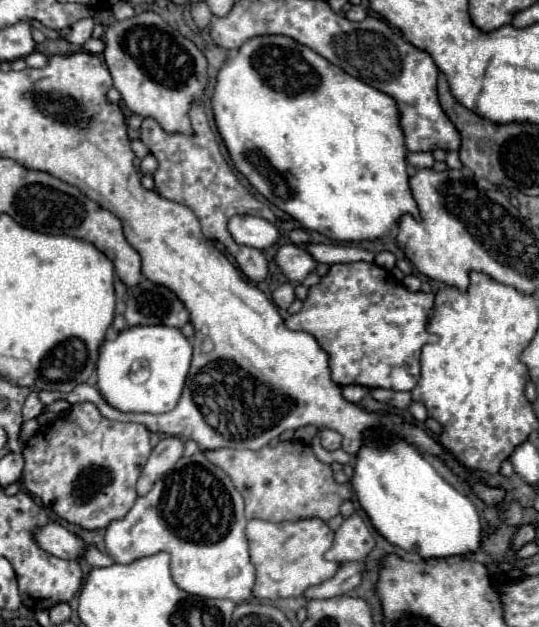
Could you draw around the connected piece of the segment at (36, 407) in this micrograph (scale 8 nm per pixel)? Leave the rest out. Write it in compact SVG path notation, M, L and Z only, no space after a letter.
M32 393L32 395L26 399L26 403L24 403L24 409L22 409L24 421L28 421L28 419L36 419L36 417L42 413L42 409L44 409L44 405L40 403L38 395L36 395L36 393Z

